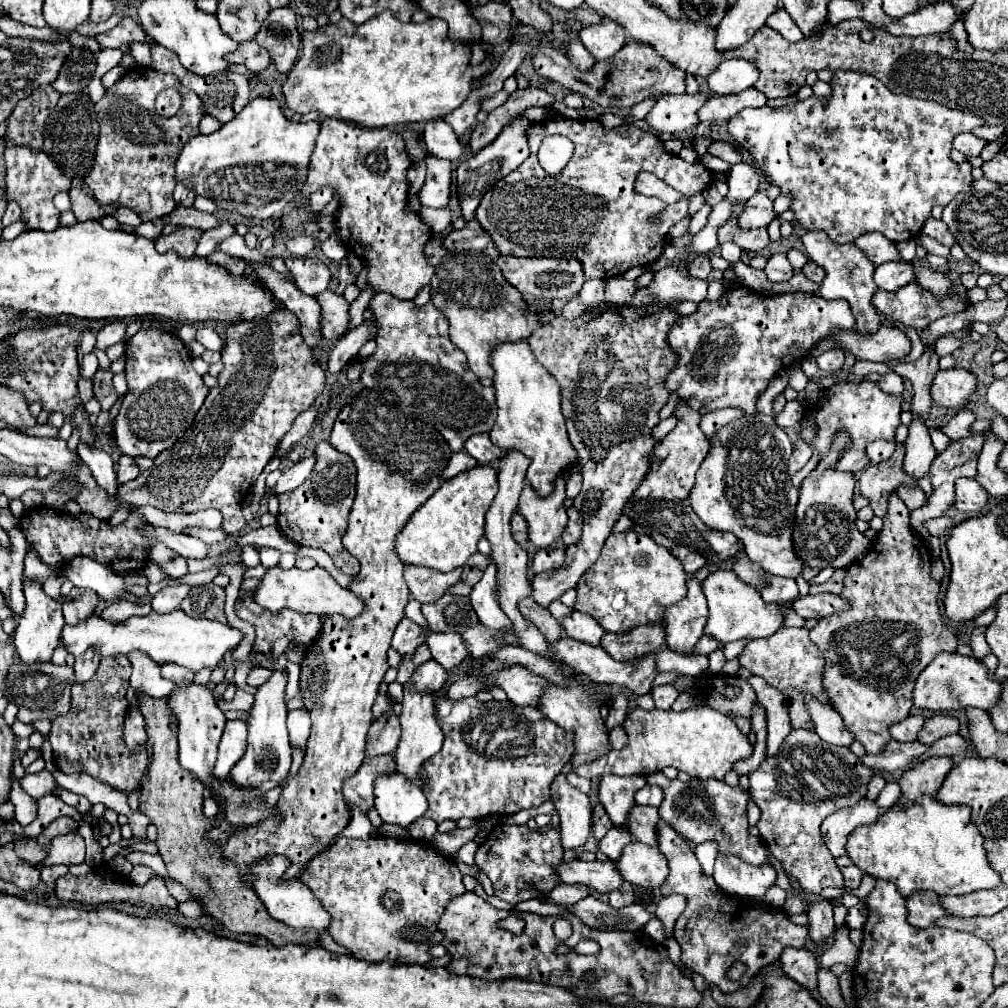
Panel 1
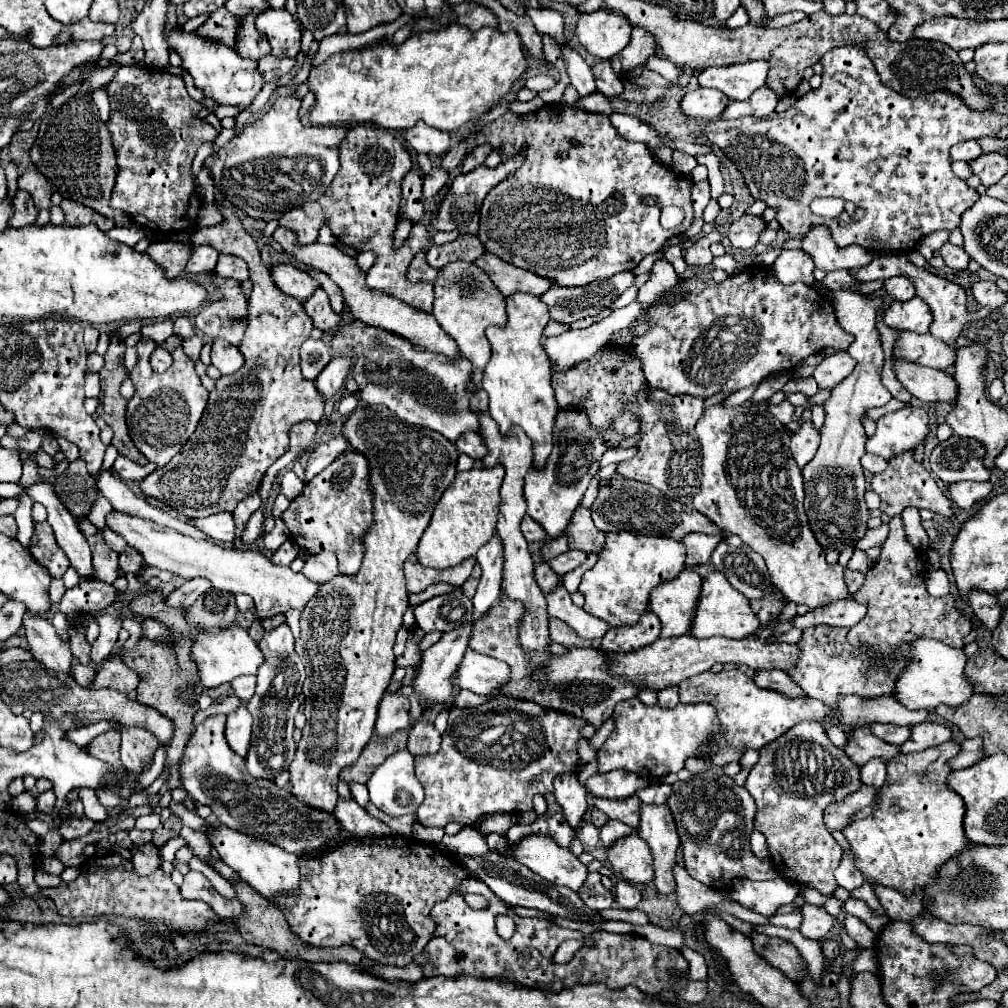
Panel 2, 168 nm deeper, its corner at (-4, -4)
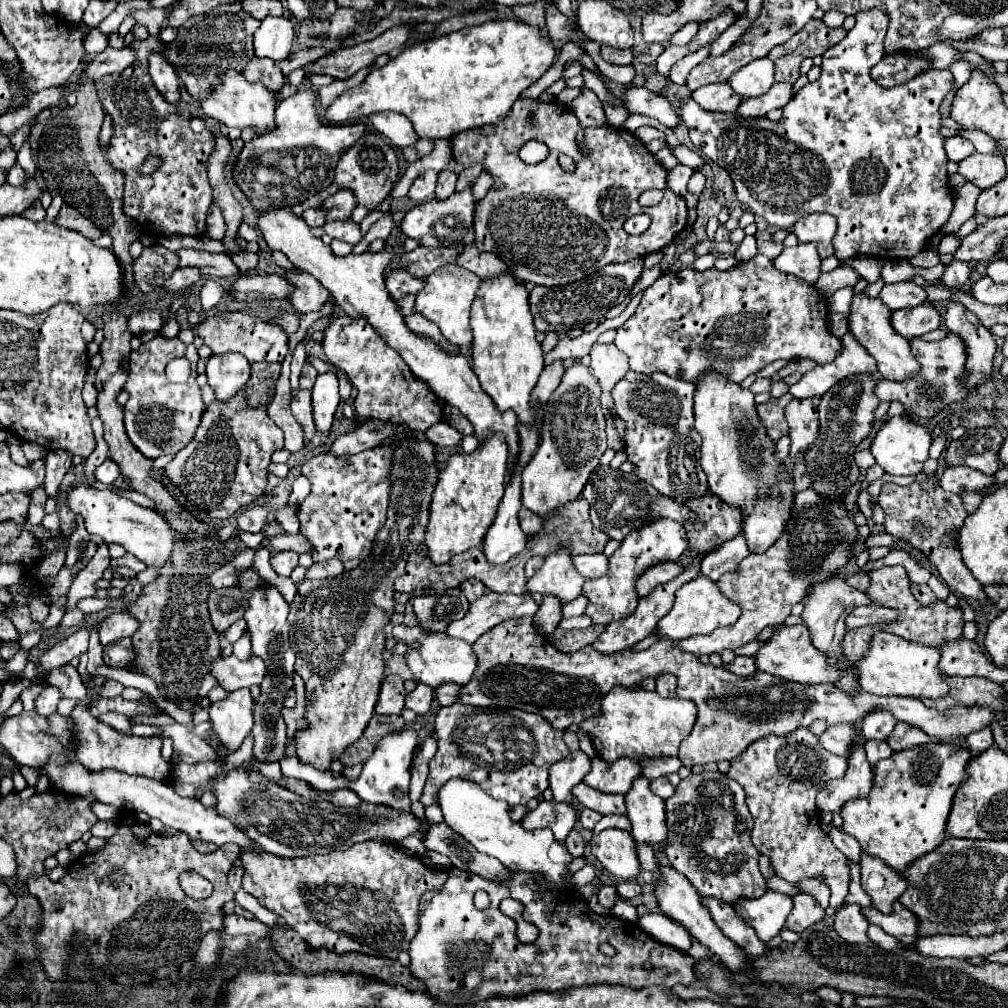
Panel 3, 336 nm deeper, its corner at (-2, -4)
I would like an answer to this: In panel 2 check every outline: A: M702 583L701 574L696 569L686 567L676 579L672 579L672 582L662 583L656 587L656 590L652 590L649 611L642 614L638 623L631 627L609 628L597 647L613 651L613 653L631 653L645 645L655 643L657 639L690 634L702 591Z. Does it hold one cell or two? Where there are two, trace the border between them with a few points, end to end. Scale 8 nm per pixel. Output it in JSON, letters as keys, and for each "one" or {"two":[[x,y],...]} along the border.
{"A":{"two":[[649,610],[659,620],[659,635],[661,637]]}}

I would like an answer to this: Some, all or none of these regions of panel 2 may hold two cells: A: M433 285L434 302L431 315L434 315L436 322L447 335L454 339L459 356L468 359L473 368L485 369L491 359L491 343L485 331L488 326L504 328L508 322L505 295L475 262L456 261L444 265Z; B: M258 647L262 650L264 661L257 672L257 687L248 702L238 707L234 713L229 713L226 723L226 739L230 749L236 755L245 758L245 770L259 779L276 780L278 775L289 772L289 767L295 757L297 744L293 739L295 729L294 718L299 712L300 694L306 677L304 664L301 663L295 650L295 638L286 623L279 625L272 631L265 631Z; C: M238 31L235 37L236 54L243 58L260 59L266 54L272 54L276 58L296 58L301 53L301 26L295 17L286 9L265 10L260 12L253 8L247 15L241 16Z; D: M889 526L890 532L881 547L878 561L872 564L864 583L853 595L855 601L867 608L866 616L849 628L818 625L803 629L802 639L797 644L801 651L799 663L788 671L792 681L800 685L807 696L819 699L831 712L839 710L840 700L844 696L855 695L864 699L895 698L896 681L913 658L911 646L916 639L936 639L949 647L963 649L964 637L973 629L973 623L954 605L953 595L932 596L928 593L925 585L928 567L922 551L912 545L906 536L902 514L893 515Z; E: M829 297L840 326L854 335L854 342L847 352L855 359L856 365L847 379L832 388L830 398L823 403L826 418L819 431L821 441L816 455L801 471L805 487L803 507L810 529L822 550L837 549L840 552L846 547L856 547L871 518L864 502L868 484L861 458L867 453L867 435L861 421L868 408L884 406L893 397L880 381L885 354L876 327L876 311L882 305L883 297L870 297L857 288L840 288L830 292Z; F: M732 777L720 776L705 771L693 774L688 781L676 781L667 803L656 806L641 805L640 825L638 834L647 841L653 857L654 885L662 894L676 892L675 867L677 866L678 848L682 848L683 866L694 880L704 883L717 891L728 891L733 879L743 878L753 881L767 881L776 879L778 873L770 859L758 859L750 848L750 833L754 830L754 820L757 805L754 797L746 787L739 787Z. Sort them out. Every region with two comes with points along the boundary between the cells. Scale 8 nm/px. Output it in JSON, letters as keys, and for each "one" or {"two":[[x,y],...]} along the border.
{"A":"one","B":{"two":[[244,705],[252,719],[250,743],[245,757]]},"C":{"two":[[260,12],[255,19],[255,26],[265,36],[271,53]]},"D":"one","E":"one","F":{"two":[[666,804],[674,821],[681,845]]}}

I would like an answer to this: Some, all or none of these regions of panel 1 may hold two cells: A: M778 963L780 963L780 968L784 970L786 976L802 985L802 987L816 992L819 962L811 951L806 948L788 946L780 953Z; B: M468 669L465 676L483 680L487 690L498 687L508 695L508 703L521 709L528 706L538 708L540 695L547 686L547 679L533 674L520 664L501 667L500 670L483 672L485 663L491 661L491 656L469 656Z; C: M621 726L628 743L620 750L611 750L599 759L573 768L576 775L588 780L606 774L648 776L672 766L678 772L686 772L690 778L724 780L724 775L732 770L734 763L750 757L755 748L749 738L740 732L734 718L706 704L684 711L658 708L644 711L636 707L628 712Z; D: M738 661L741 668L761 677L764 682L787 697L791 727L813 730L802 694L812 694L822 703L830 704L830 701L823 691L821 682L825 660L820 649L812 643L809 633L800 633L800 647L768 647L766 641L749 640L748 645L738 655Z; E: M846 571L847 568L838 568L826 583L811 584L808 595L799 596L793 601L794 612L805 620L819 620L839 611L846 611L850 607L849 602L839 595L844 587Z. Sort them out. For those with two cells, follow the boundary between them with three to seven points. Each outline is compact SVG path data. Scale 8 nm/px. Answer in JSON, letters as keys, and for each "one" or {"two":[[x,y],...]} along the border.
{"A":"one","B":"one","C":"one","D":"one","E":{"two":[[809,594],[824,591],[838,594]]}}

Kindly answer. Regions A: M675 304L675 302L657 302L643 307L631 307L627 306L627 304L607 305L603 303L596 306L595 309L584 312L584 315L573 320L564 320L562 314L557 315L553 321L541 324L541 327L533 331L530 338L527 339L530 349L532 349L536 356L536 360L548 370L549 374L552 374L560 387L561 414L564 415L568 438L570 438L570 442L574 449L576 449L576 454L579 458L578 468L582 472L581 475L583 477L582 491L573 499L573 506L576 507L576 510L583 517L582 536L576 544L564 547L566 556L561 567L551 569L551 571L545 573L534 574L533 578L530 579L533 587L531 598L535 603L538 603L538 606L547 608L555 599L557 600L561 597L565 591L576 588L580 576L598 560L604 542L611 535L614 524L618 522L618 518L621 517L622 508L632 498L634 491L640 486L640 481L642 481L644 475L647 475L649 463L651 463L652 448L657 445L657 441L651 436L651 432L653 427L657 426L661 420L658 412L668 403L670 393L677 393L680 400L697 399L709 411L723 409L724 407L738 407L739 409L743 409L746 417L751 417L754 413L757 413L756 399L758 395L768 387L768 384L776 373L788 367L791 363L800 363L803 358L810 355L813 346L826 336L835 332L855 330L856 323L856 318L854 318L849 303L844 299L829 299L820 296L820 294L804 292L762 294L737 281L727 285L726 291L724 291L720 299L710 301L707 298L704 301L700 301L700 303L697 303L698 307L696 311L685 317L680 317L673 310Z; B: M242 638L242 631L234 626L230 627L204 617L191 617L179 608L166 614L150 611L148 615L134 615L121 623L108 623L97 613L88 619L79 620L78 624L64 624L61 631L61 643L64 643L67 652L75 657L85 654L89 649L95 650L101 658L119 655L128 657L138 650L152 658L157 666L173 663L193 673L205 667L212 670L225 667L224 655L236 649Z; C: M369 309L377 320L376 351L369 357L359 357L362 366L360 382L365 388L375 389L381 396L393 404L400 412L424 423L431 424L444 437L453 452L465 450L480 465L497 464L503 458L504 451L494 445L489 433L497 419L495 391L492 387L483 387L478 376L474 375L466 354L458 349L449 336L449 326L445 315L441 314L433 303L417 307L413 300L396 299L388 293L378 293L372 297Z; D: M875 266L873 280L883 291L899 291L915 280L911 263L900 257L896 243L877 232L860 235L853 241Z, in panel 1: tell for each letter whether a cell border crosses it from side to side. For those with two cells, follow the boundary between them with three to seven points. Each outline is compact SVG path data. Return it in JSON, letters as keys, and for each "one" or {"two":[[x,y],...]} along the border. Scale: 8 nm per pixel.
{"A":{"two":[[680,317],[670,327],[666,338],[676,356],[676,362],[664,380],[670,392]]},"B":"one","C":{"two":[[488,434],[486,432],[473,434],[464,443],[464,448]]},"D":{"two":[[903,262],[883,262],[875,267]]}}

